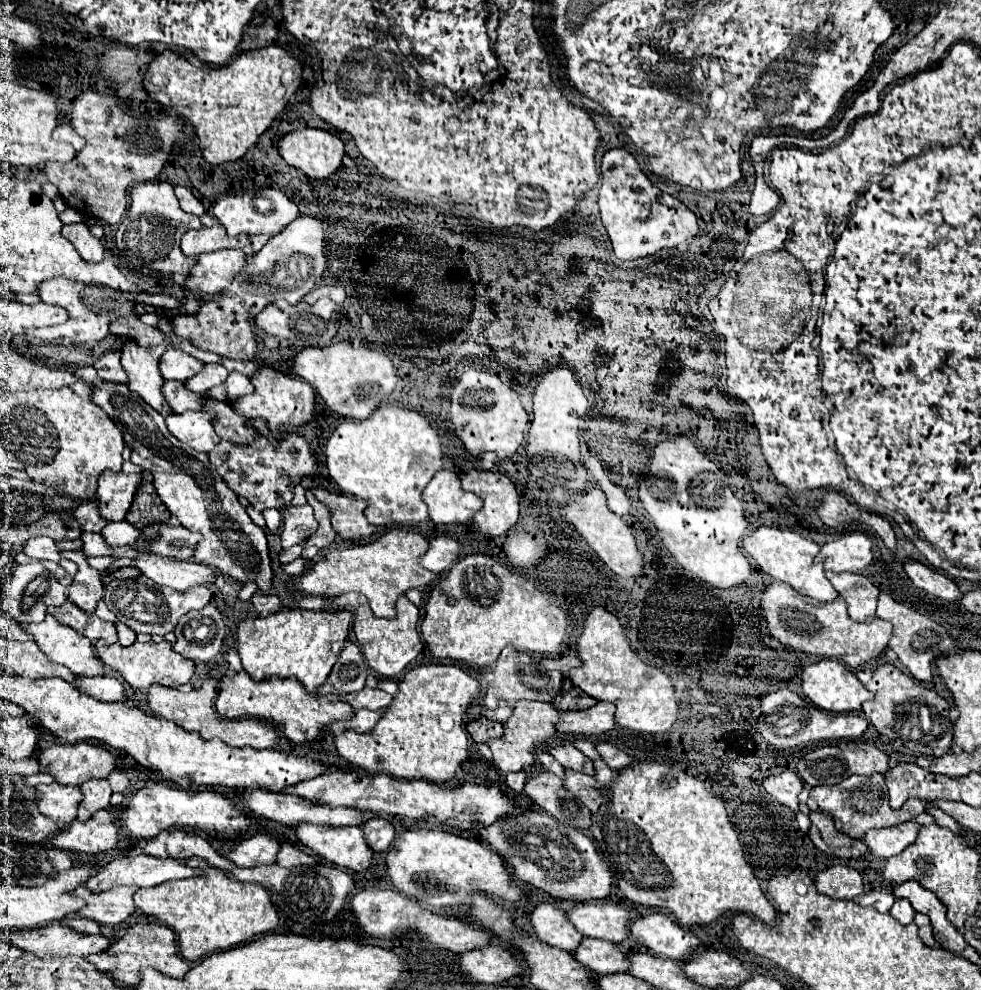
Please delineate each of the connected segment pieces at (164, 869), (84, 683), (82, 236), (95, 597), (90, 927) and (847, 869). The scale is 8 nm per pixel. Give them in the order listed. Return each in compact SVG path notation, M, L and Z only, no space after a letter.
M147 854L139 856L123 856L113 862L109 862L97 876L93 876L87 882L87 888L91 892L105 892L115 886L159 886L169 880L181 880L181 878L191 878L203 874L197 868L189 868L183 860L175 858L155 858Z
M77 676L75 684L77 690L83 690L83 694L93 696L103 702L123 702L123 684L115 676L97 676L97 678L87 678L87 676Z
M67 224L63 226L63 236L75 246L79 256L85 262L99 262L103 260L103 244L99 238L95 238L87 224Z
M81 550L73 552L61 552L63 558L75 562L79 566L77 574L73 576L73 582L69 586L69 600L83 608L85 612L95 612L97 602L103 598L103 584L101 584L101 572L91 568L85 560L85 554Z
M69 916L67 918L67 924L77 930L77 932L85 932L85 934L99 934L99 924L95 920L89 920L89 918L81 918L81 916Z
M837 864L837 866L823 870L817 876L815 886L821 894L831 896L831 898L853 900L855 896L863 894L861 874L857 870L853 870L851 866L843 866L843 864Z

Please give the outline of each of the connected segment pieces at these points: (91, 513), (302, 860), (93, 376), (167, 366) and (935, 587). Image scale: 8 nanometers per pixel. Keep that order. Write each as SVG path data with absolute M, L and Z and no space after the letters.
M97 500L81 502L81 504L75 508L75 518L77 518L81 530L87 530L87 532L101 532L103 526L107 524L107 522L99 516Z
M283 844L277 862L279 862L281 866L287 866L287 868L299 866L299 864L309 864L309 866L311 866L311 864L315 864L315 858L309 856L309 854L305 854L305 852L303 852L301 848L297 848L297 846Z
M92 366L78 368L74 372L75 376L81 378L86 384L96 384L99 381L97 371Z
M167 348L159 360L159 370L165 380L185 382L187 378L197 374L201 370L201 366L203 364L199 360L195 360L193 356L185 354L181 350L175 350L175 348Z
M905 560L903 570L917 588L921 588L921 590L925 590L925 592L929 592L929 594L933 594L937 598L953 602L953 600L959 600L963 596L953 580L949 580L939 570L933 570L929 566L921 564L921 562Z

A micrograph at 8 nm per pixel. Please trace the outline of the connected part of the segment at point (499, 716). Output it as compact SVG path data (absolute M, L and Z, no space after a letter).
M499 702L495 710L485 710L485 716L489 720L497 720L497 722L505 722L511 716L511 706L507 702Z

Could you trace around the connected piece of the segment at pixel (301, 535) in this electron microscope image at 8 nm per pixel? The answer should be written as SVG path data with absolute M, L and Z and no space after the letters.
M309 504L305 506L289 506L283 510L283 528L281 528L281 544L283 548L291 548L295 544L305 542L315 530L317 520L313 516L313 508Z

